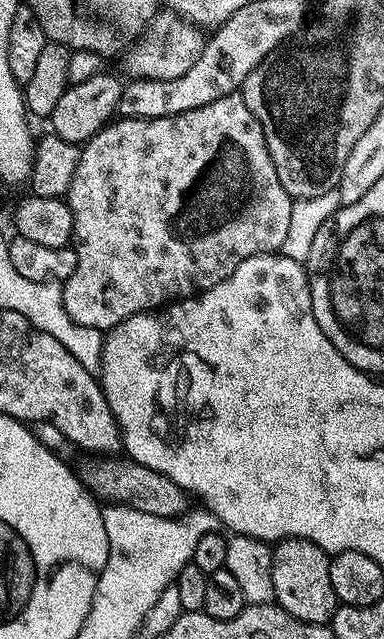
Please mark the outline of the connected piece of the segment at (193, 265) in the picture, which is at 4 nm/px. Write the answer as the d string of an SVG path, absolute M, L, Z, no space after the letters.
M241 91L216 98L216 102L208 102L208 106L196 106L196 110L184 110L184 114L151 120L115 119L81 145L80 162L64 199L72 210L72 247L78 259L76 270L72 270L70 277L62 284L64 310L68 310L72 322L80 326L92 326L103 334L120 322L132 318L137 312L153 312L161 309L167 302L177 302L197 293L207 292L212 286L216 286L216 282L224 282L224 278L228 278L232 270L236 270L236 266L240 266L240 262L248 258L277 253L288 235L288 221L294 205L288 190L280 186L276 166L272 166L272 154L268 154L264 130L252 110L248 110Z

